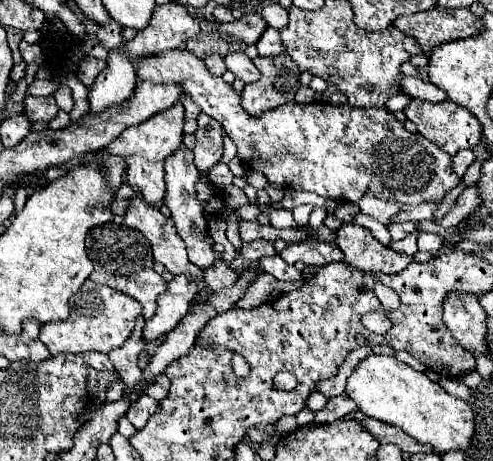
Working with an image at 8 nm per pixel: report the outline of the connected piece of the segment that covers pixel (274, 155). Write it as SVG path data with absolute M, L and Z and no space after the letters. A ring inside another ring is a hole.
M167 50L163 54L145 56L135 64L139 80L151 82L179 82L183 92L211 118L223 124L225 132L237 146L237 158L247 162L253 170L261 170L269 182L279 184L285 190L307 190L323 198L333 198L341 202L359 202L365 190L373 192L377 198L391 198L391 202L401 204L421 204L435 202L439 204L443 196L455 188L459 176L451 170L451 156L447 156L433 142L423 138L419 132L411 134L405 126L383 108L355 108L349 104L329 104L329 102L311 102L311 104L283 104L275 110L267 110L263 118L251 118L239 106L239 94L223 78L215 78L205 66L203 60L193 56L187 50Z

